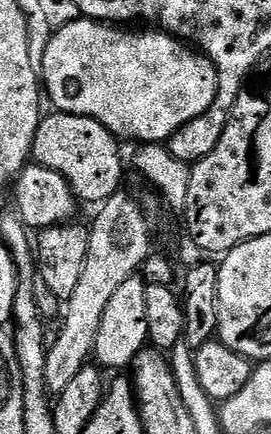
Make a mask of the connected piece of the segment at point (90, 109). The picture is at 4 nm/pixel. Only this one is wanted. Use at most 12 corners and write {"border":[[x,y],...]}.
{"border":[[66,22],[43,90],[118,140],[168,143],[217,95],[156,28]]}

